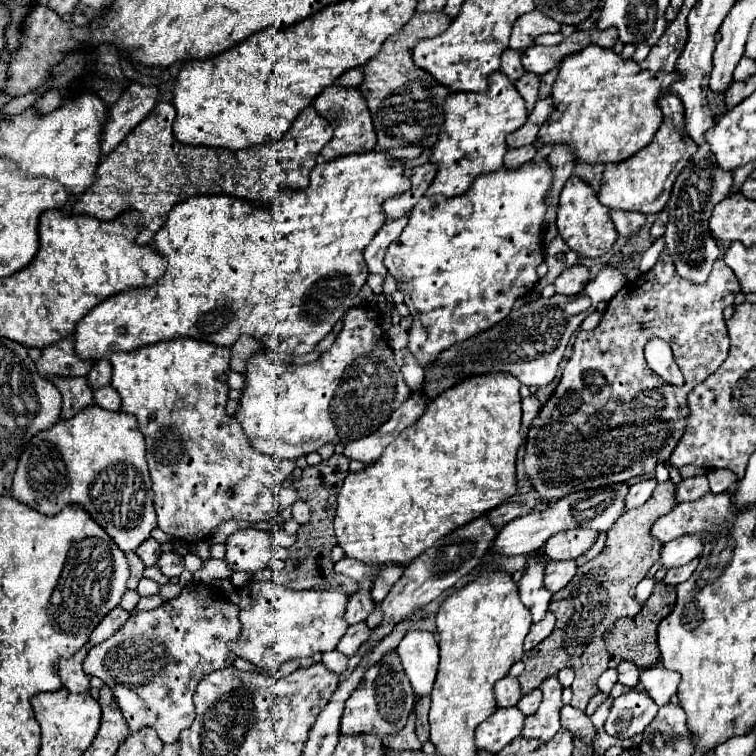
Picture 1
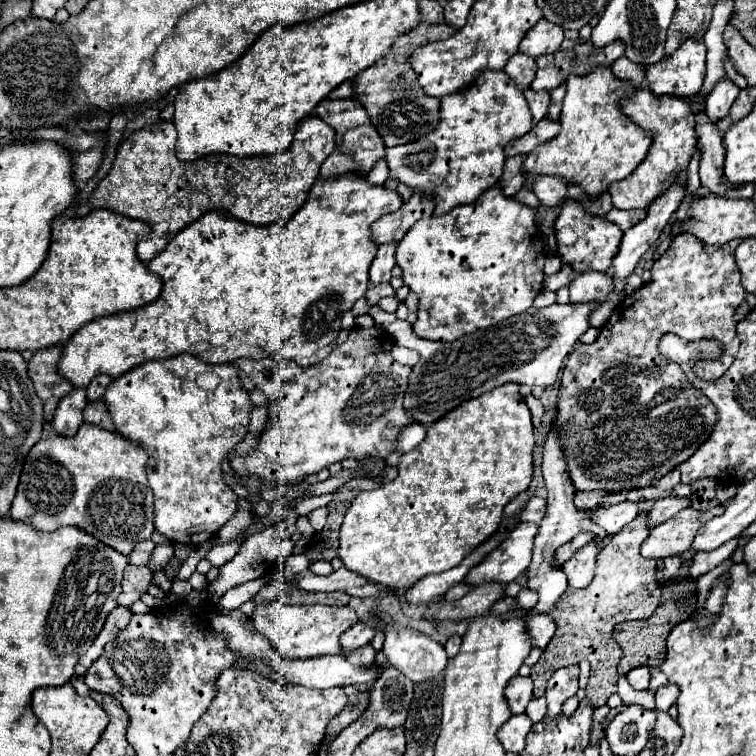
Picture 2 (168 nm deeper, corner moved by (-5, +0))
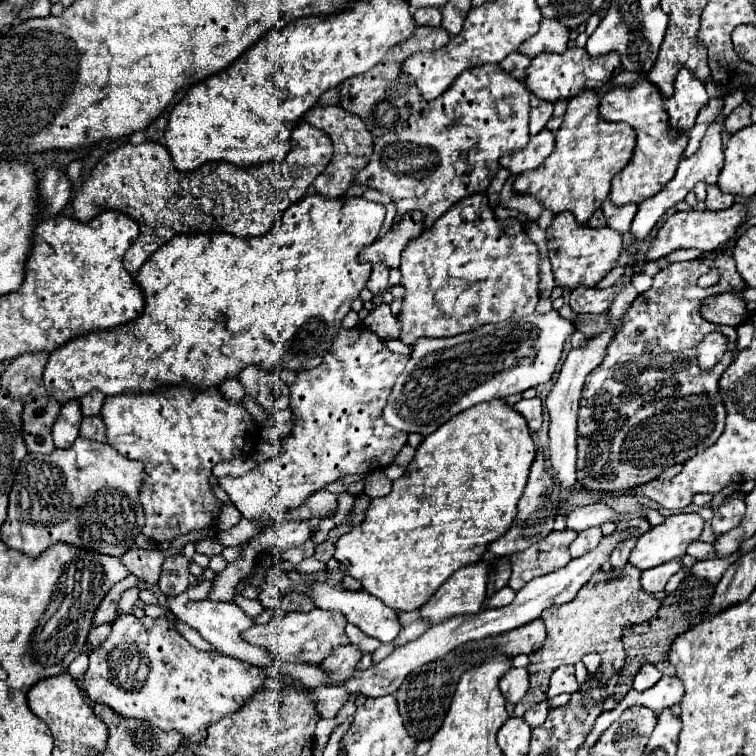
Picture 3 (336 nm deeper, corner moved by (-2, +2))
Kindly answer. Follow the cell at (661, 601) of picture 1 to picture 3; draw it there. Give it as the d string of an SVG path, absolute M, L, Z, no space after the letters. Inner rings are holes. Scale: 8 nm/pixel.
M688 577L686 581L680 583L680 587L668 595L666 599L662 599L662 605L656 613L656 617L644 625L634 625L634 627L628 627L624 629L624 635L622 635L622 643L624 643L624 649L626 649L626 665L622 667L622 677L614 689L614 697L620 701L620 697L624 697L630 689L632 689L632 681L638 673L638 669L646 663L660 663L660 661L666 661L668 659L668 653L670 653L670 645L672 641L682 635L684 631L688 631L690 627L698 625L710 605L710 599L714 595L714 585L706 579L698 579L698 577Z

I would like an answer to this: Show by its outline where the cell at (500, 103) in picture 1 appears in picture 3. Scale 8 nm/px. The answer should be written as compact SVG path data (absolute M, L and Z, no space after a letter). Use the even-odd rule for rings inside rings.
M498 65L472 67L472 69L464 71L460 77L456 77L456 83L452 83L452 87L450 87L444 95L440 95L440 99L434 99L434 101L428 103L422 111L412 113L412 115L408 117L408 121L404 123L404 127L402 127L400 133L388 131L388 133L376 137L376 139L374 139L374 153L372 153L368 165L366 165L362 171L358 171L358 173L354 175L354 185L366 185L368 189L376 189L376 191L382 191L382 193L390 195L392 201L396 203L394 225L398 225L406 213L420 211L420 213L424 213L424 227L430 229L430 227L434 225L434 221L436 221L440 215L444 215L444 211L448 211L448 207L452 207L456 201L460 201L460 199L464 199L464 197L470 197L470 195L474 195L474 193L482 193L482 191L488 189L490 181L496 177L496 173L498 173L498 169L500 169L498 159L500 159L504 153L508 153L508 151L520 151L520 149L524 149L524 147L528 145L528 141L530 141L530 135L528 135L528 119L530 119L530 91L524 87L522 81L516 81L516 79L512 79L510 75L504 75L504 71L500 71Z

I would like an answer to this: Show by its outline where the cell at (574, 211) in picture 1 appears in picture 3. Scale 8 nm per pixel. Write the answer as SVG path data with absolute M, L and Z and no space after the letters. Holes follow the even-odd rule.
M556 215L546 229L548 257L552 261L552 271L556 285L568 291L576 287L596 287L598 281L616 265L622 251L622 235L610 227L592 229L588 225L576 223L572 215Z

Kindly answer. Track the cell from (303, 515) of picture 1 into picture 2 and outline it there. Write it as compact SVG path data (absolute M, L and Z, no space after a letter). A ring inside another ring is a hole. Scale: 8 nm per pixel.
M325 507L315 509L315 511L311 511L311 513L307 515L307 519L309 519L309 523L313 525L315 531L321 531L323 525L325 525L325 519L327 519L327 509L325 509Z

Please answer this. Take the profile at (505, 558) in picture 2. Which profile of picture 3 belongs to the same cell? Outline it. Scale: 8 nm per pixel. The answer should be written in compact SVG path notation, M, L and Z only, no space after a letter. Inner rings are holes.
M480 561L458 569L420 609L420 619L430 625L444 623L458 615L472 615L484 605L484 587L490 561Z

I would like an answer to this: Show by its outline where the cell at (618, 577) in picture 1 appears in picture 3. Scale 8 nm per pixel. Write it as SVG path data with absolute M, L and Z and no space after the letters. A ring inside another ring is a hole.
M628 565L624 575L614 575L612 579L598 581L592 579L572 603L548 607L548 611L542 613L542 621L546 625L546 641L544 645L532 653L528 659L528 673L530 673L530 689L528 693L516 703L514 715L522 717L534 703L540 703L546 699L548 681L550 675L560 665L572 665L578 663L586 653L600 653L608 661L608 679L624 667L624 647L622 647L622 631L626 627L646 623L652 619L660 607L660 601L654 599L652 593L646 593L640 587L640 569Z

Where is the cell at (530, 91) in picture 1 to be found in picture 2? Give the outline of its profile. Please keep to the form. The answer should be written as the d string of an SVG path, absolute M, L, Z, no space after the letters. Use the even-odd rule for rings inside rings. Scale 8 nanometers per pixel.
M525 89L523 91L527 103L529 103L529 109L533 113L533 119L539 121L547 115L547 107L549 107L549 91L541 89L541 91L533 91L533 89Z

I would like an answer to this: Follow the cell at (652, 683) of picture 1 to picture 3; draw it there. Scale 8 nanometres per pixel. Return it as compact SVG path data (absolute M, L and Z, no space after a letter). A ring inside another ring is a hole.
M662 677L656 687L650 691L638 693L634 689L628 691L628 695L618 703L622 711L626 711L632 705L644 705L650 707L654 713L660 713L664 709L670 709L672 705L678 705L684 697L684 683L678 677Z

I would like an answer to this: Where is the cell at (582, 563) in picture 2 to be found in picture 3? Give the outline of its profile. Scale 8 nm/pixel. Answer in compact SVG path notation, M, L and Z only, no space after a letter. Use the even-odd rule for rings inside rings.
M592 527L592 529L586 529L586 531L578 533L578 537L576 537L576 539L572 541L572 545L570 545L572 557L580 557L580 555L592 551L594 547L598 547L600 539L602 539L600 527Z

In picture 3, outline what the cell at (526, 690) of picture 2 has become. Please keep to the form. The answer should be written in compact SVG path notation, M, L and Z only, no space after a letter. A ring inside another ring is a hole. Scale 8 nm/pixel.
M508 669L508 673L504 677L500 677L500 691L506 697L506 701L510 703L518 703L524 693L528 691L528 671L526 669Z

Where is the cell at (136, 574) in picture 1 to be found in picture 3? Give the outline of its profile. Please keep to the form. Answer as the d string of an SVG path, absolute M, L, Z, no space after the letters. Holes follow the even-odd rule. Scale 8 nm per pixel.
M128 575L126 579L122 579L120 583L116 583L116 585L106 593L106 597L104 597L102 603L100 603L100 607L96 609L94 619L92 619L92 627L102 625L102 623L110 623L110 621L114 619L114 615L116 615L116 605L118 605L120 595L122 595L126 589L134 587L136 583L138 583L138 579L136 579L134 575Z

